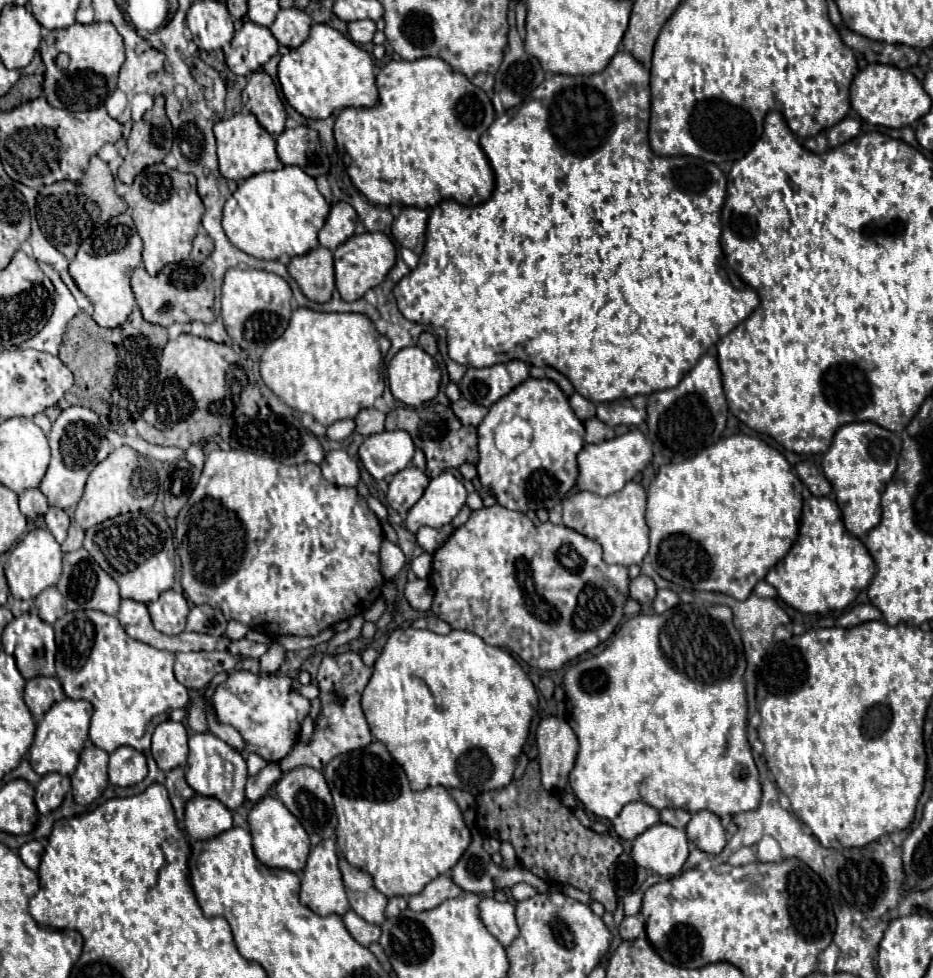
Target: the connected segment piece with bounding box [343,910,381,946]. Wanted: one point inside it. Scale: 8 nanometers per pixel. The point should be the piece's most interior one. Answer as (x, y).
(365, 933)

